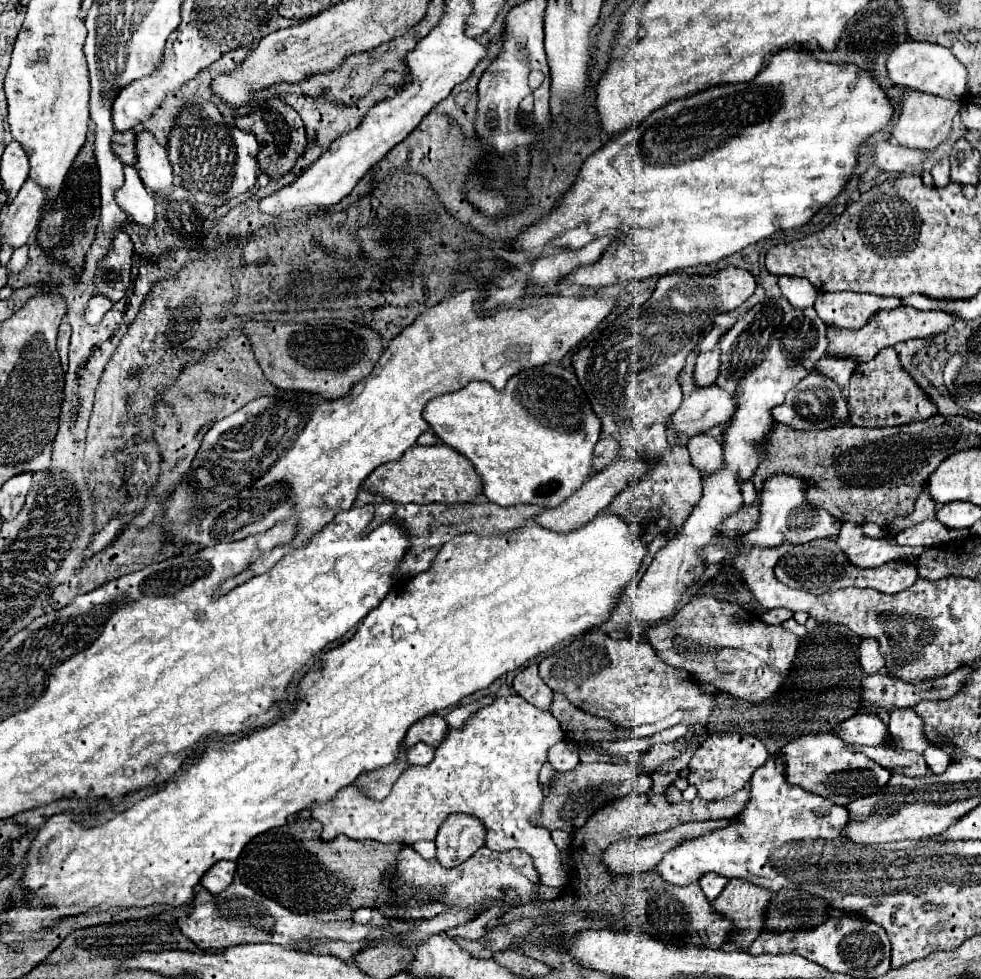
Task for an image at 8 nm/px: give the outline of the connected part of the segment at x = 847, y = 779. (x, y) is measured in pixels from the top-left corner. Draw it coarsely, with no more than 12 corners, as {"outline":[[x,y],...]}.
{"outline":[[830,732],[786,744],[792,786],[840,806],[892,776]]}

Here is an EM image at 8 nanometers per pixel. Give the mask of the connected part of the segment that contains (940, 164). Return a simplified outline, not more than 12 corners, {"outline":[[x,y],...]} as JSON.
{"outline":[[942,158],[932,166],[938,188],[950,182],[950,160]]}

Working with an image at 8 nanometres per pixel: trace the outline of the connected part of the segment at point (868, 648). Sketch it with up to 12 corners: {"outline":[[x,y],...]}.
{"outline":[[876,640],[860,642],[860,664],[866,674],[884,668]]}

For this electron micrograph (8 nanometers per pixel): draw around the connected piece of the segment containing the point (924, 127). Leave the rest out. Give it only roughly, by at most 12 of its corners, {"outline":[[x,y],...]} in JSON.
{"outline":[[906,90],[892,140],[934,150],[960,102]]}

